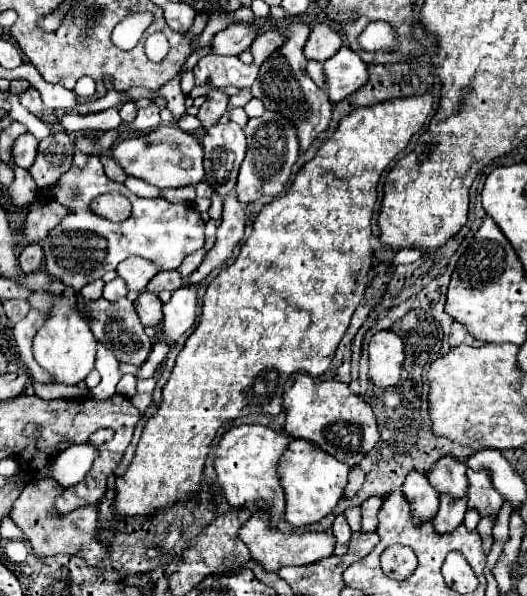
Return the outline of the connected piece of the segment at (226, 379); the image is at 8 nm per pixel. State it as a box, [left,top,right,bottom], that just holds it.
[115,93,433,515]

